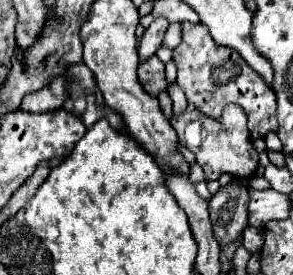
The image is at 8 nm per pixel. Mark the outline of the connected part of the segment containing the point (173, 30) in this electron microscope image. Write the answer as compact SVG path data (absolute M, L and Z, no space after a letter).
M173 23L169 25L167 33L165 33L165 39L163 39L163 45L169 47L169 49L175 49L181 41L181 25L179 23Z

